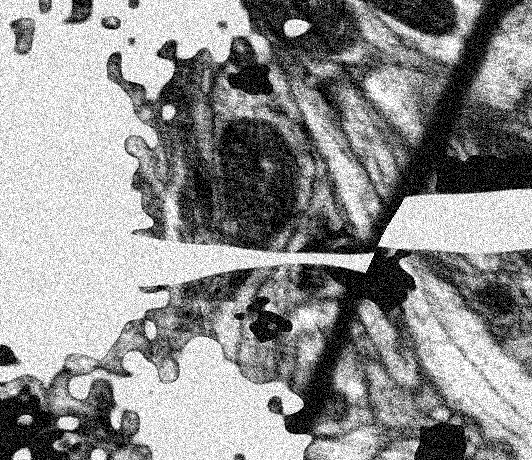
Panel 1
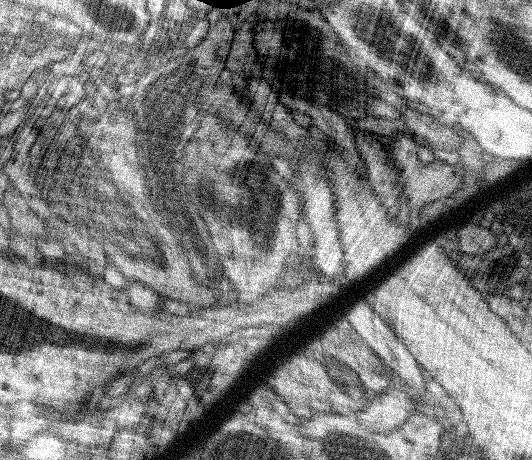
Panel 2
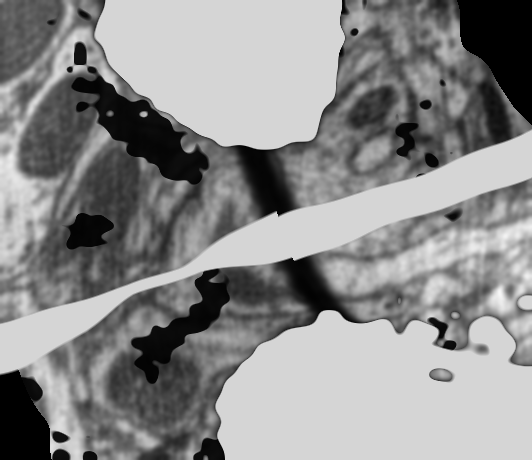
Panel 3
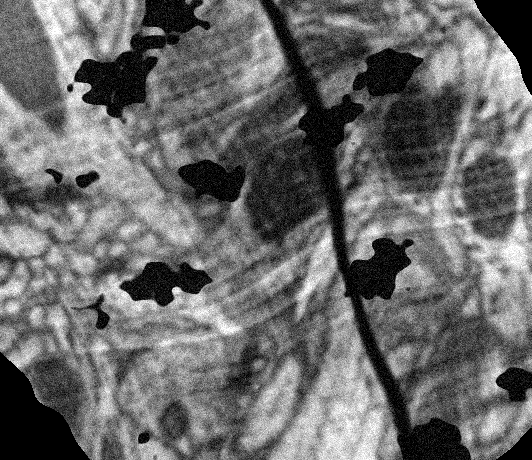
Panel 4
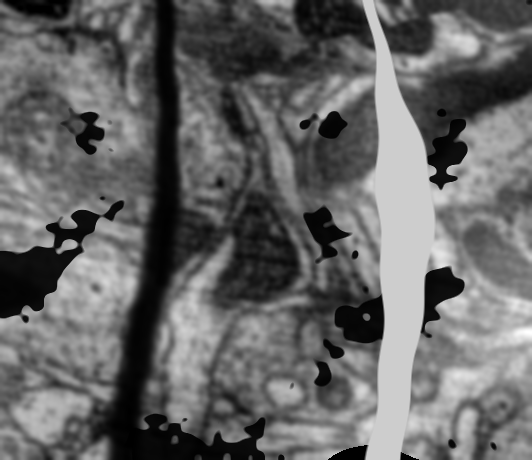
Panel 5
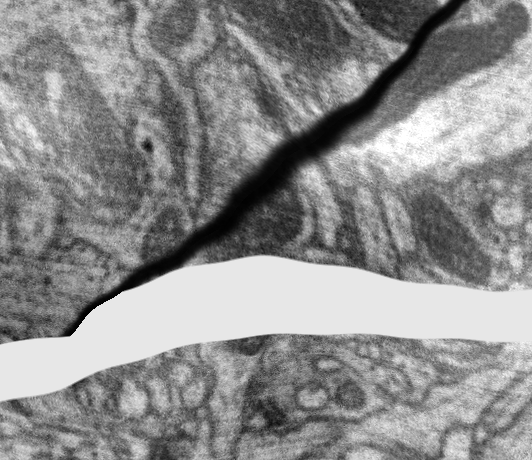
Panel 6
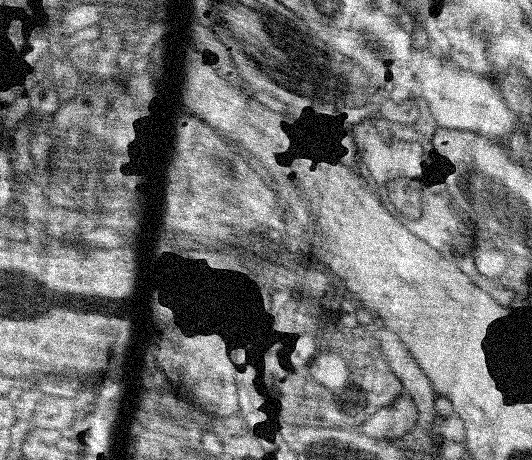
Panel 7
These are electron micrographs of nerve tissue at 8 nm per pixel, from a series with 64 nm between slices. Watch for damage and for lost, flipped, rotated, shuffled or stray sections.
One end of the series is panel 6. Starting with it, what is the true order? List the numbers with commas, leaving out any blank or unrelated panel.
6, 5, 3, 1, 4, 2, 7

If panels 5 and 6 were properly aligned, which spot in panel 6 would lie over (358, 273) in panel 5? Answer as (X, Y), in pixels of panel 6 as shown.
(361, 230)

